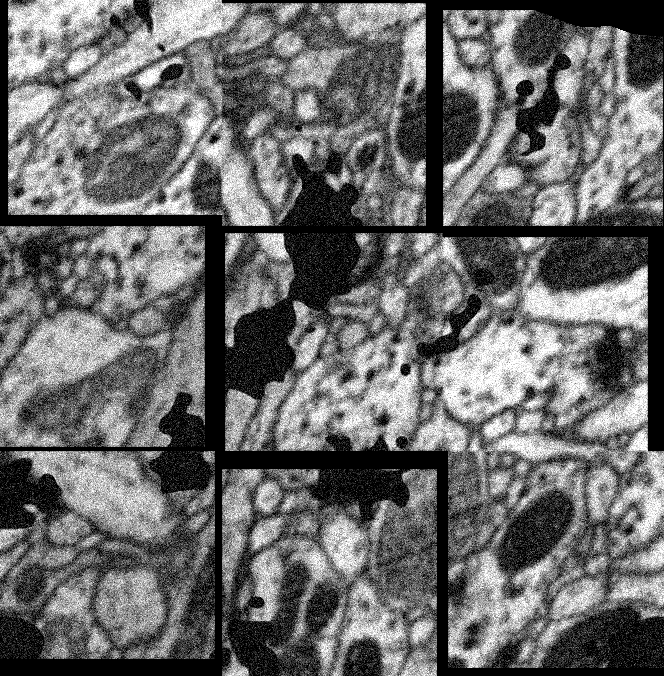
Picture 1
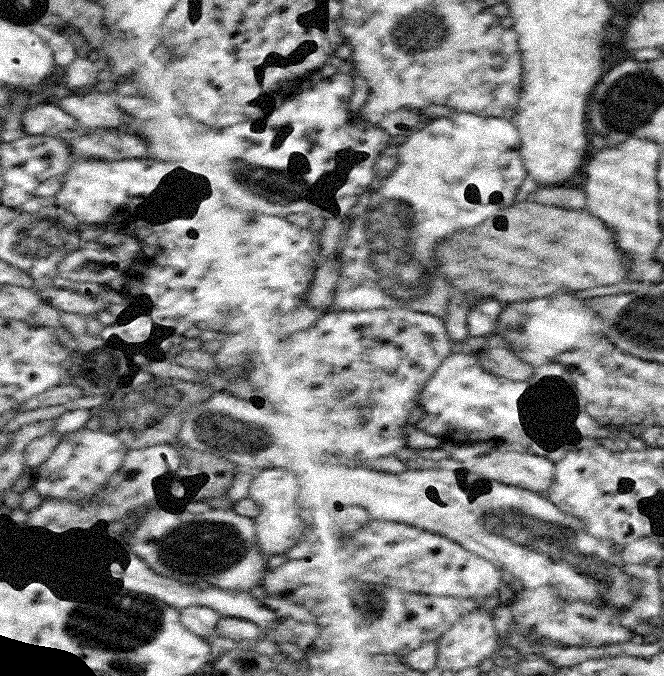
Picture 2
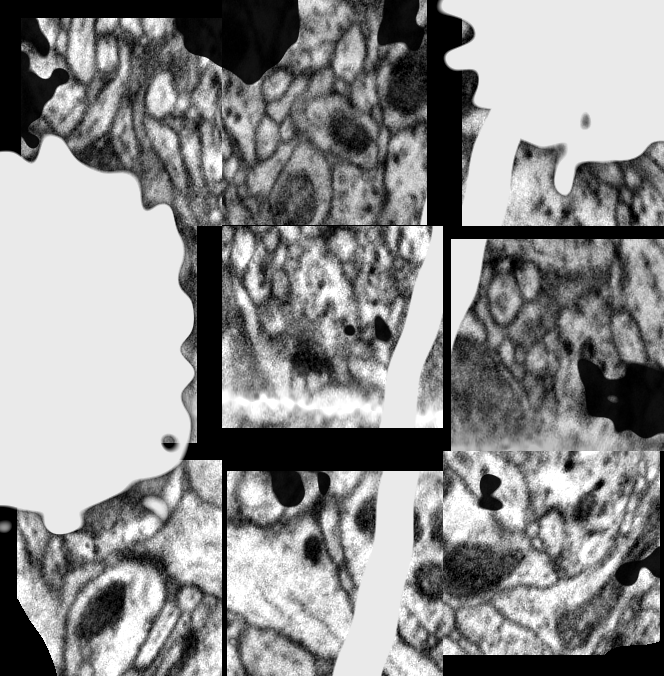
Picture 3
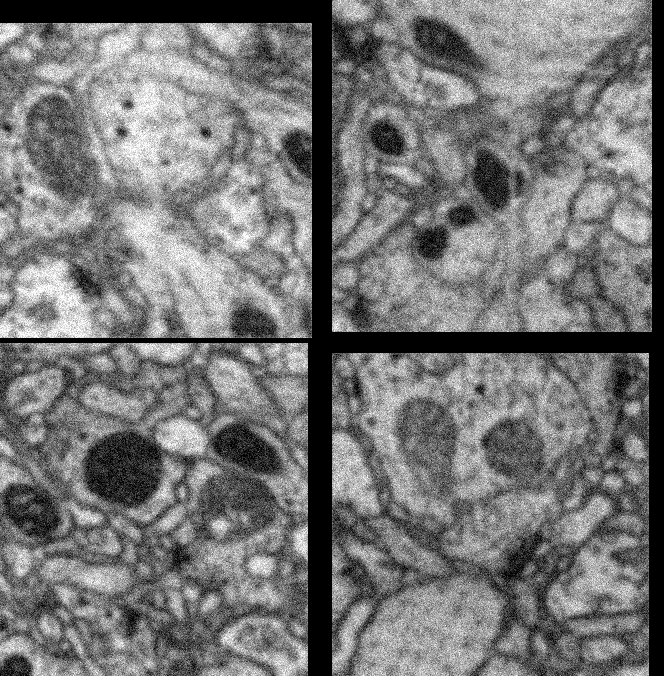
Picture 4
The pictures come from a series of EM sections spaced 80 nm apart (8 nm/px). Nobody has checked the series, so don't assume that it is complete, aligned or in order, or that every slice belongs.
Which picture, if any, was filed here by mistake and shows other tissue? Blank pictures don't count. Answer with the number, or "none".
4

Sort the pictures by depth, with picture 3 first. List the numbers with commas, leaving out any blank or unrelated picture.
3, 1, 2

